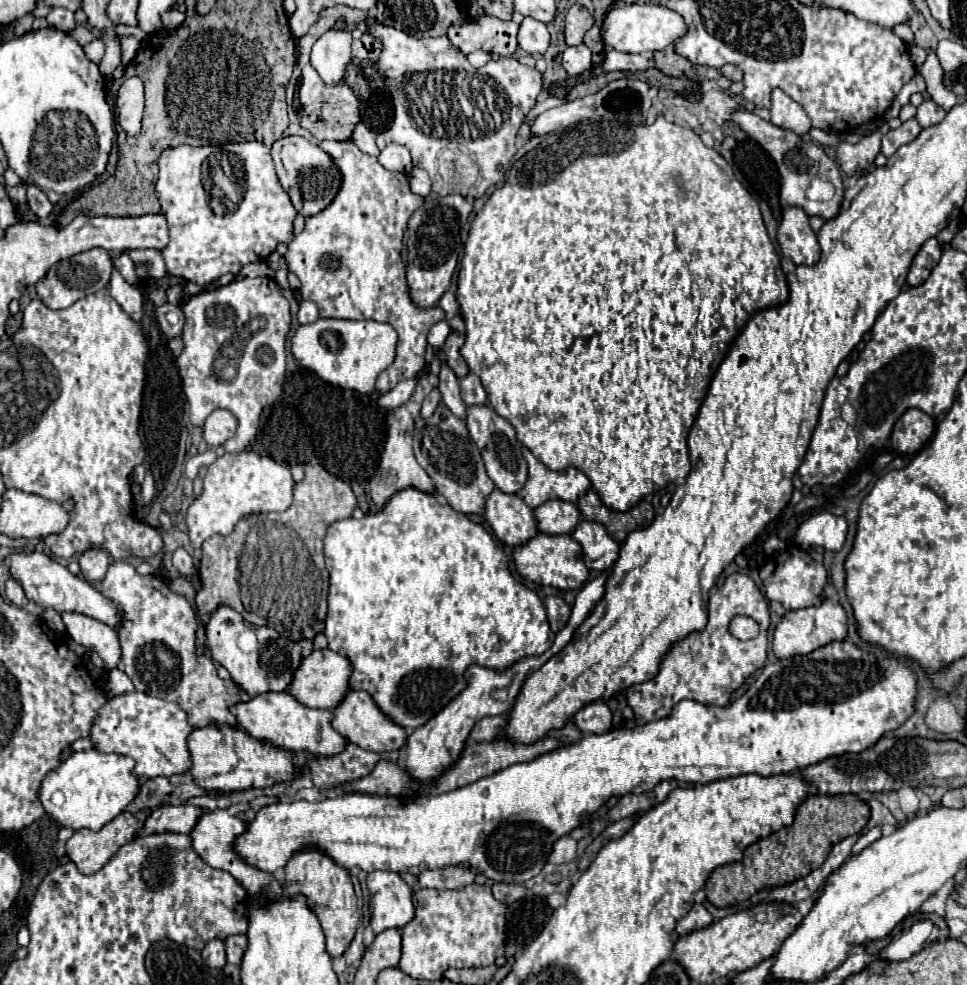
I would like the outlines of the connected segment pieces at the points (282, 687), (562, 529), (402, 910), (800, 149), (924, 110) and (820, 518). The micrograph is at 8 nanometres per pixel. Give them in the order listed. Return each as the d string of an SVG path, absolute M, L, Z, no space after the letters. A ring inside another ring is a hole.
M218 607L210 615L210 621L206 623L206 645L212 653L212 659L226 667L232 681L238 683L250 697L272 691L288 691L292 677L304 659L298 641L282 637L276 629L256 627L244 621L244 617L240 617L240 613L230 607Z
M546 501L536 511L538 531L546 535L570 535L572 529L580 523L580 511L574 503L568 501Z
M370 873L366 885L370 891L370 925L374 933L390 927L402 929L412 921L412 887L398 873Z
M736 111L732 115L732 121L738 123L752 139L756 139L768 153L770 157L776 161L776 167L778 167L778 173L782 177L782 187L780 187L780 205L786 209L786 207L800 207L804 209L804 213L808 215L816 215L824 221L830 221L832 217L836 217L836 213L840 213L840 201L844 197L844 181L842 181L842 173L838 169L838 165L824 153L824 149L820 145L814 145L812 141L806 141L804 137L792 133L792 131L786 131L786 129L780 129L776 125L772 125L770 121L764 121L752 113L746 113L746 111ZM820 167L826 167L826 175L828 175L828 181L834 185L834 195L832 199L828 201L810 201L806 197L806 191L812 183L812 179L818 175Z
M932 99L924 101L924 103L918 107L918 113L916 113L916 119L918 119L918 123L920 123L922 127L936 125L936 123L940 123L944 117L946 117L946 111L944 111L938 103L934 103Z
M828 511L816 513L810 519L806 519L798 533L796 533L796 543L800 547L810 547L818 545L828 551L838 551L844 545L846 539L846 521L844 517L834 517Z

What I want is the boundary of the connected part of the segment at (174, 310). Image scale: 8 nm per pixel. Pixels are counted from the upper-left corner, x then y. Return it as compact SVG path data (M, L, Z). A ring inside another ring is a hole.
M166 303L162 307L156 309L156 319L160 323L160 329L162 333L168 337L168 339L174 339L174 337L182 337L182 329L184 329L184 313L178 305L172 305L172 303Z

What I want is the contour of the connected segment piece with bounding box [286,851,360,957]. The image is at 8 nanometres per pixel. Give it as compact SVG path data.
M302 851L296 853L286 865L286 895L292 899L296 895L304 895L308 909L316 913L322 931L326 935L326 951L330 957L340 957L350 947L356 927L358 927L358 907L356 895L346 869L338 867L330 857L320 851Z

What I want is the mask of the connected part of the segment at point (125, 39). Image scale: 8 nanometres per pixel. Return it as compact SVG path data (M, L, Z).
M120 35L120 47L122 47L122 65L128 65L138 52L140 41L134 35Z

